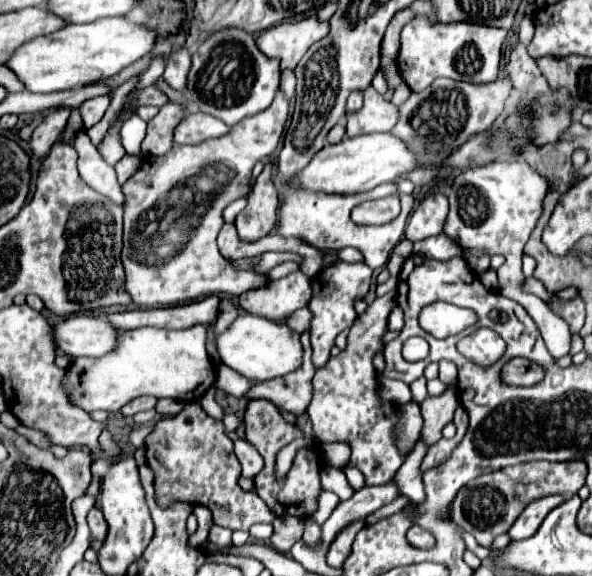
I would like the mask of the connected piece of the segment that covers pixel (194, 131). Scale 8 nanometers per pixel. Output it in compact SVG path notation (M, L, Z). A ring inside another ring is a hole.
M193 112L193 114L187 114L177 124L177 128L173 132L173 142L177 142L177 144L199 144L207 138L223 136L229 130L231 128L227 124L219 122L217 118L211 118L209 114Z

